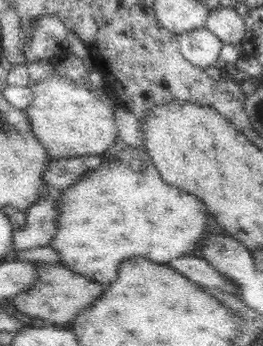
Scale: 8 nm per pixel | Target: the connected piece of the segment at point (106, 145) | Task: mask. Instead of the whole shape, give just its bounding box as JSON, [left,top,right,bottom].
[26,71,118,158]

